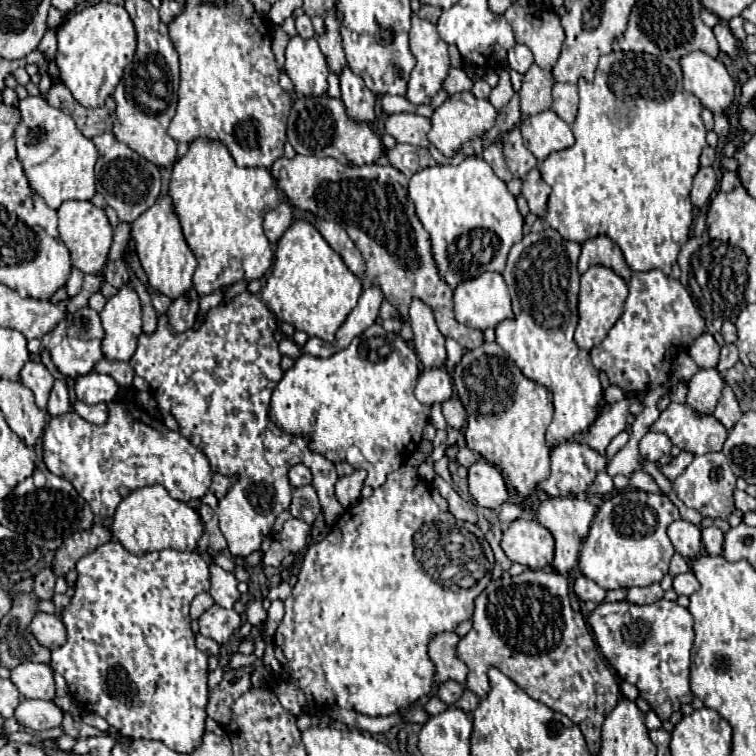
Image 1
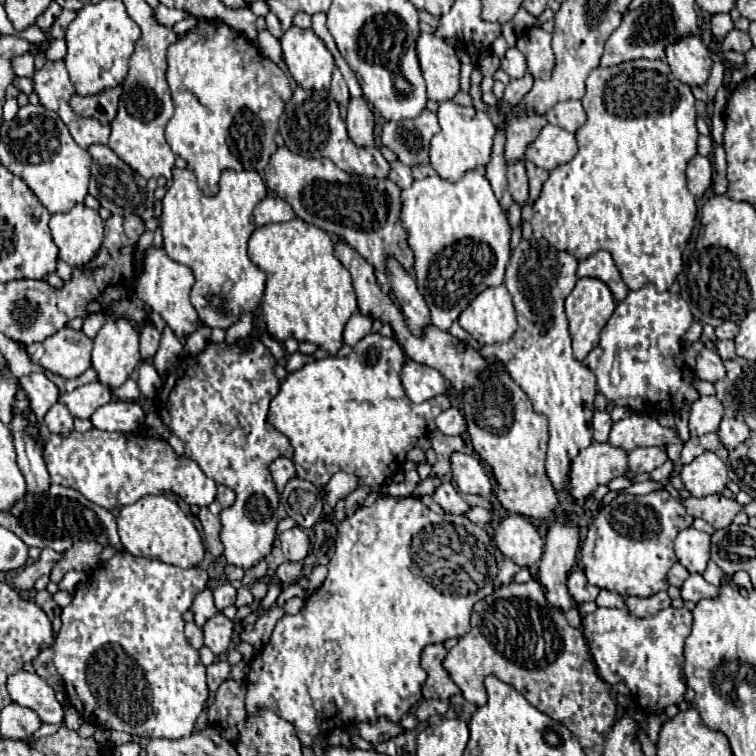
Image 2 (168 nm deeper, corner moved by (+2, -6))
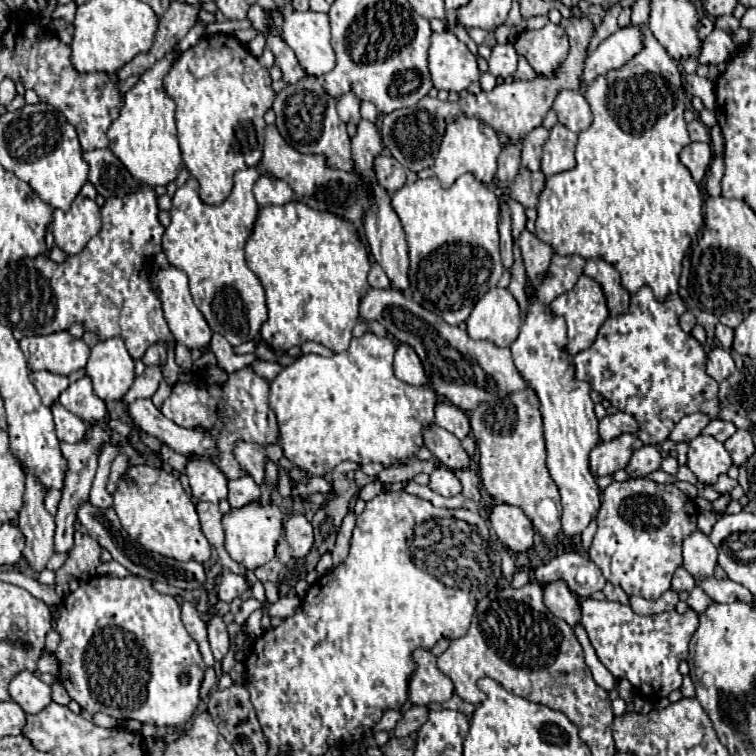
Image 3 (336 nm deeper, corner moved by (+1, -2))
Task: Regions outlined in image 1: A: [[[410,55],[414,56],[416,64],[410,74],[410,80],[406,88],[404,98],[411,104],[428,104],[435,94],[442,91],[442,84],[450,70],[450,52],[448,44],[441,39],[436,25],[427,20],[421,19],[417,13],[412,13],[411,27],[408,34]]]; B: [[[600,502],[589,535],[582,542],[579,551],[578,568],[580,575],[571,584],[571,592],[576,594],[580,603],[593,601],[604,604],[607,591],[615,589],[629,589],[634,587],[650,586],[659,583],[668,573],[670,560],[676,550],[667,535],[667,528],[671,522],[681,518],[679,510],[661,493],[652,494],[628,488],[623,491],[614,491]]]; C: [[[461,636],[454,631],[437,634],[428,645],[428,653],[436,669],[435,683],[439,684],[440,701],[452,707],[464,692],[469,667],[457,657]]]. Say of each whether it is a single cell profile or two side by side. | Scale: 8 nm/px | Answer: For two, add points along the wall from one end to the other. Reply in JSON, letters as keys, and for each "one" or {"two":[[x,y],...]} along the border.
{"A":"one","B":{"two":[[582,575],[589,577],[606,591]]},"C":{"two":[[439,684],[447,679],[455,679],[463,684]]}}

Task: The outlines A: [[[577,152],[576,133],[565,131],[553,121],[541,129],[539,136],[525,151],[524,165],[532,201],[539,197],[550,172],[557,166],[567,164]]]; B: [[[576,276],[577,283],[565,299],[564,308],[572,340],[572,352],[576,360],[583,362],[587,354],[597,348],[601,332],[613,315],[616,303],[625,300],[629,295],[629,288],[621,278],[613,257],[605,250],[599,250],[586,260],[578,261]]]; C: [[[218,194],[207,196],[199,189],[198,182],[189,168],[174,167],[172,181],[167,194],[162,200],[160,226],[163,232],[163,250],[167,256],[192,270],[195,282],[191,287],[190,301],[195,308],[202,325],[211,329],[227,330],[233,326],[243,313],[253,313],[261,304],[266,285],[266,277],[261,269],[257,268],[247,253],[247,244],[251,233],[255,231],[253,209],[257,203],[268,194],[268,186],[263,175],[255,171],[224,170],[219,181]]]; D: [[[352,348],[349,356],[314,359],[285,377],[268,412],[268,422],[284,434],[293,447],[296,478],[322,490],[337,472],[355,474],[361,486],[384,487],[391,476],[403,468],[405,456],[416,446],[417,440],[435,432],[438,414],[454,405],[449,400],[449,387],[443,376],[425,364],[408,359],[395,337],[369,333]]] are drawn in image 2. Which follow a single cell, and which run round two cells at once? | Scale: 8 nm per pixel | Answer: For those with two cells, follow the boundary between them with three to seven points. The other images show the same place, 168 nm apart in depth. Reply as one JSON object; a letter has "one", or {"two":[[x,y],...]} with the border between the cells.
{"A":{"two":[[525,159],[532,161],[549,173]]},"B":{"two":[[577,279],[586,276],[600,279],[611,292],[615,303]]},"C":"one","D":{"two":[[407,358],[398,374],[407,396],[413,401],[420,402],[440,393],[447,394]]}}

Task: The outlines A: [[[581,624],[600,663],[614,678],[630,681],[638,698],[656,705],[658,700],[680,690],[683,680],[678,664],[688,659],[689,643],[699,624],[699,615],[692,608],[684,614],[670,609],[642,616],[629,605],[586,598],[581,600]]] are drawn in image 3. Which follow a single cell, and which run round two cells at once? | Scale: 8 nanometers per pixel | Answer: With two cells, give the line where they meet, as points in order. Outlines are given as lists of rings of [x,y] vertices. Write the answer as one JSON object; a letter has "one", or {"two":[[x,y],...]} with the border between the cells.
{"A":"one"}

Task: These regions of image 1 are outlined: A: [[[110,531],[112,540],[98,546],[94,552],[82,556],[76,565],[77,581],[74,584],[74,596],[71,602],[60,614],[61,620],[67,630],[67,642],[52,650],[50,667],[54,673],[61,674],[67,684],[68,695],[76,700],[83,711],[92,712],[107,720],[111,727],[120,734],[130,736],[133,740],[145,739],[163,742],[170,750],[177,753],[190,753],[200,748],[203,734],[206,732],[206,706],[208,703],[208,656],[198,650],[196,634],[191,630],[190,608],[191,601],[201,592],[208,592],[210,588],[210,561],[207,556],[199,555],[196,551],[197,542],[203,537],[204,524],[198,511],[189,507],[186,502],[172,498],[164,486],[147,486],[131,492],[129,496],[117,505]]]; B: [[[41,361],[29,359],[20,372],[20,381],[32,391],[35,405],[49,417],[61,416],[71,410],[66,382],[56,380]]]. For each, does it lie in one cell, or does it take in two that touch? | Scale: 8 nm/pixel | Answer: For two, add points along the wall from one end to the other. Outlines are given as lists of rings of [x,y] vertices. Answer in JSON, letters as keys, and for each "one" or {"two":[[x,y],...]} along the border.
{"A":{"two":[[112,537],[131,553],[135,554],[165,548],[195,551]]},"B":{"two":[[55,379],[47,398],[46,410]]}}

